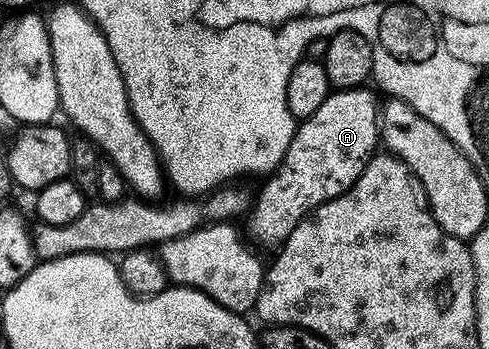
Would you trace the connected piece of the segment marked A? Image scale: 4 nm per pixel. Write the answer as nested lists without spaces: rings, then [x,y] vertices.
[[[369,89],[330,90],[327,101],[323,101],[311,117],[298,122],[297,132],[291,137],[291,145],[287,145],[283,161],[264,180],[266,183],[258,197],[256,194],[247,215],[248,238],[258,248],[280,248],[306,215],[319,205],[347,193],[347,189],[359,181],[373,156],[378,154],[380,138],[379,99],[377,103]]]

